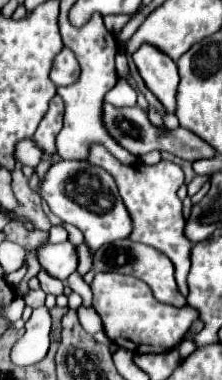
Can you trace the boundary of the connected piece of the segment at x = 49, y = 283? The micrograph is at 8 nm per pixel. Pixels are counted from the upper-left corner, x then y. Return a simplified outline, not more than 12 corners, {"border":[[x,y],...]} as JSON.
{"border":[[39,271],[37,279],[45,293],[61,295],[63,283],[47,271]]}

